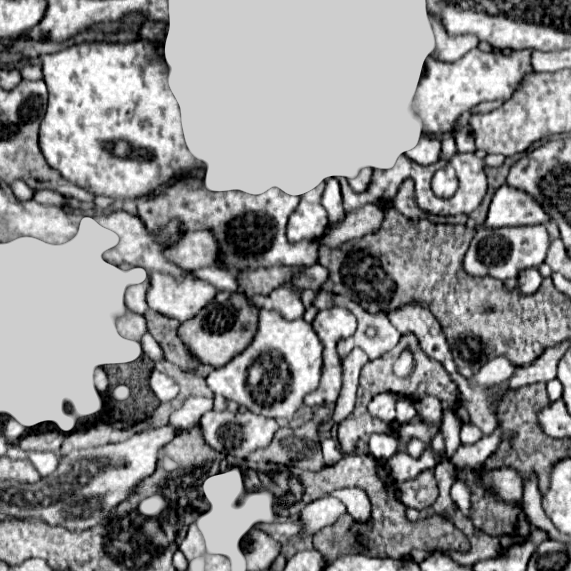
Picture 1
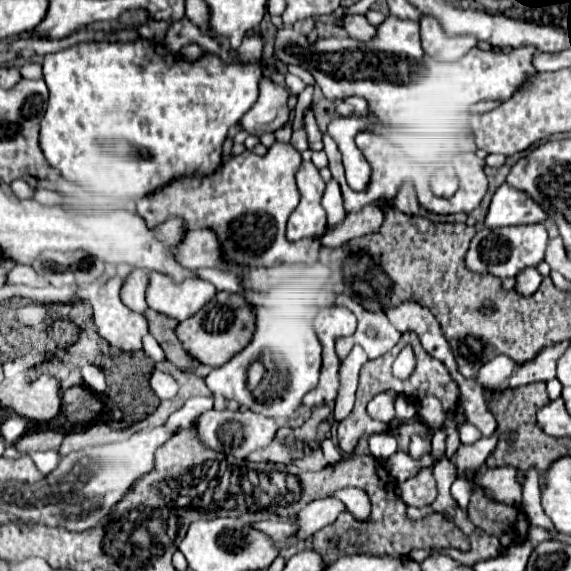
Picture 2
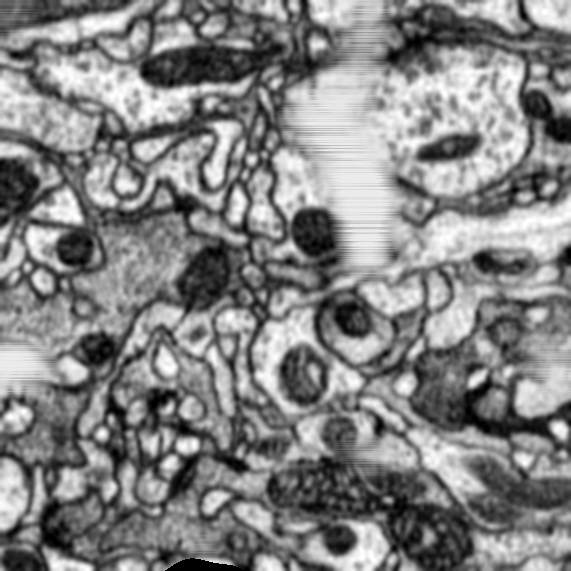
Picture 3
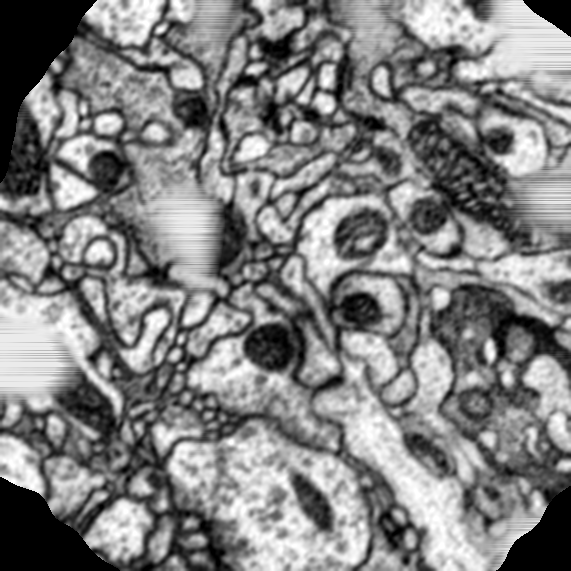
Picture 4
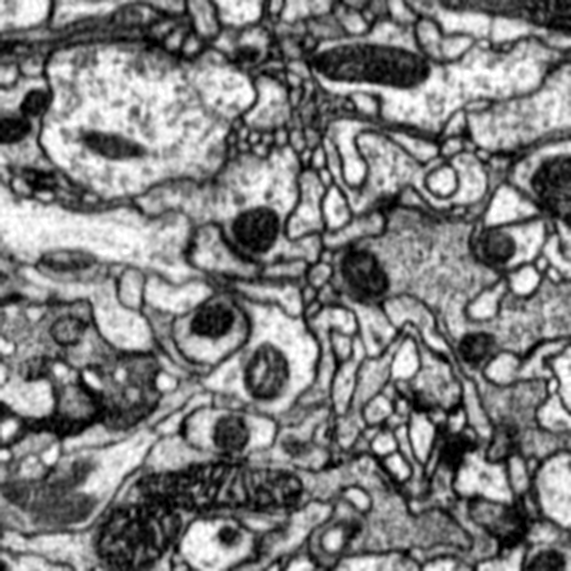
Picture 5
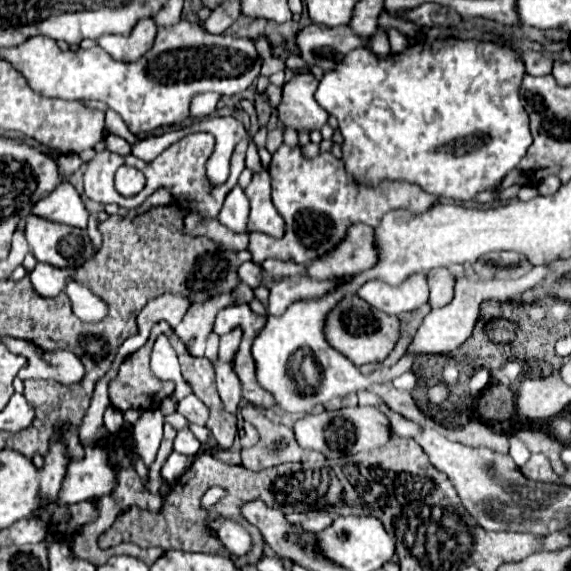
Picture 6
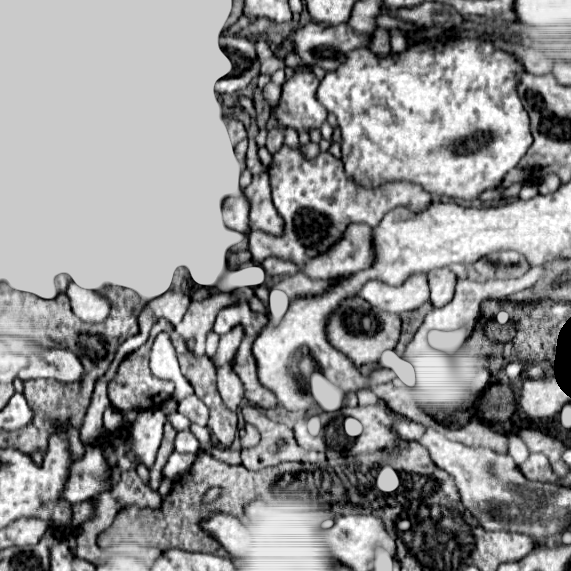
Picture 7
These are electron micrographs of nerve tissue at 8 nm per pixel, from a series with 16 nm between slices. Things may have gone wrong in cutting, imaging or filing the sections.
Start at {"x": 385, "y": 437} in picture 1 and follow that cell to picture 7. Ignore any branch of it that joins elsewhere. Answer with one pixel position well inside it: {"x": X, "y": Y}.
{"x": 185, "y": 442}

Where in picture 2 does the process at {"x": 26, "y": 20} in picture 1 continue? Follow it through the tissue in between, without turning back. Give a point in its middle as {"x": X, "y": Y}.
{"x": 10, "y": 15}

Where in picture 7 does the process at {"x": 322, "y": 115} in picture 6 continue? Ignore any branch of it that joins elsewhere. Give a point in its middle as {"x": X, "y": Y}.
{"x": 298, "y": 109}

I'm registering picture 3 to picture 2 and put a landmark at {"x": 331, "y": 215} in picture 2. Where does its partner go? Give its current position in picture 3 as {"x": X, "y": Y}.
{"x": 239, "y": 215}

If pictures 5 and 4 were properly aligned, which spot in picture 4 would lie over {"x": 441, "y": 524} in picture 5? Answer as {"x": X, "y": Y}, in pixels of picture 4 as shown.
{"x": 337, "y": 5}

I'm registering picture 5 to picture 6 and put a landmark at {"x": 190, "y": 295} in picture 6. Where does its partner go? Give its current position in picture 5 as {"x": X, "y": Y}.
{"x": 380, "y": 295}

